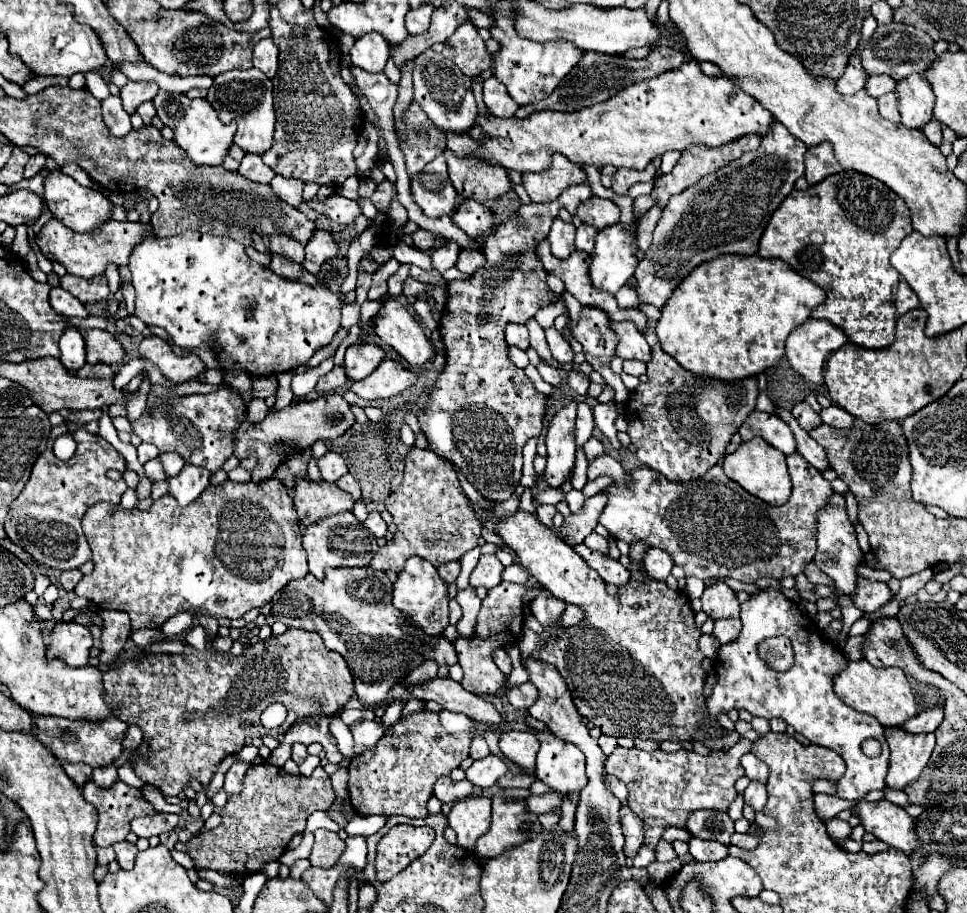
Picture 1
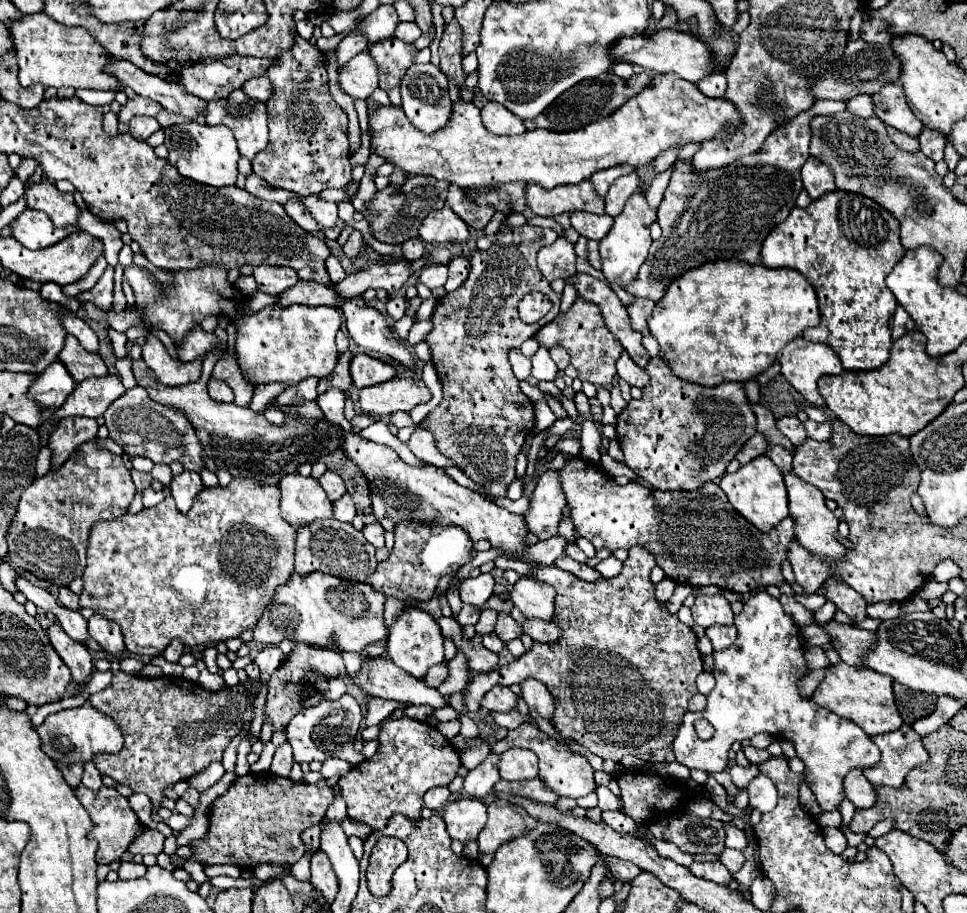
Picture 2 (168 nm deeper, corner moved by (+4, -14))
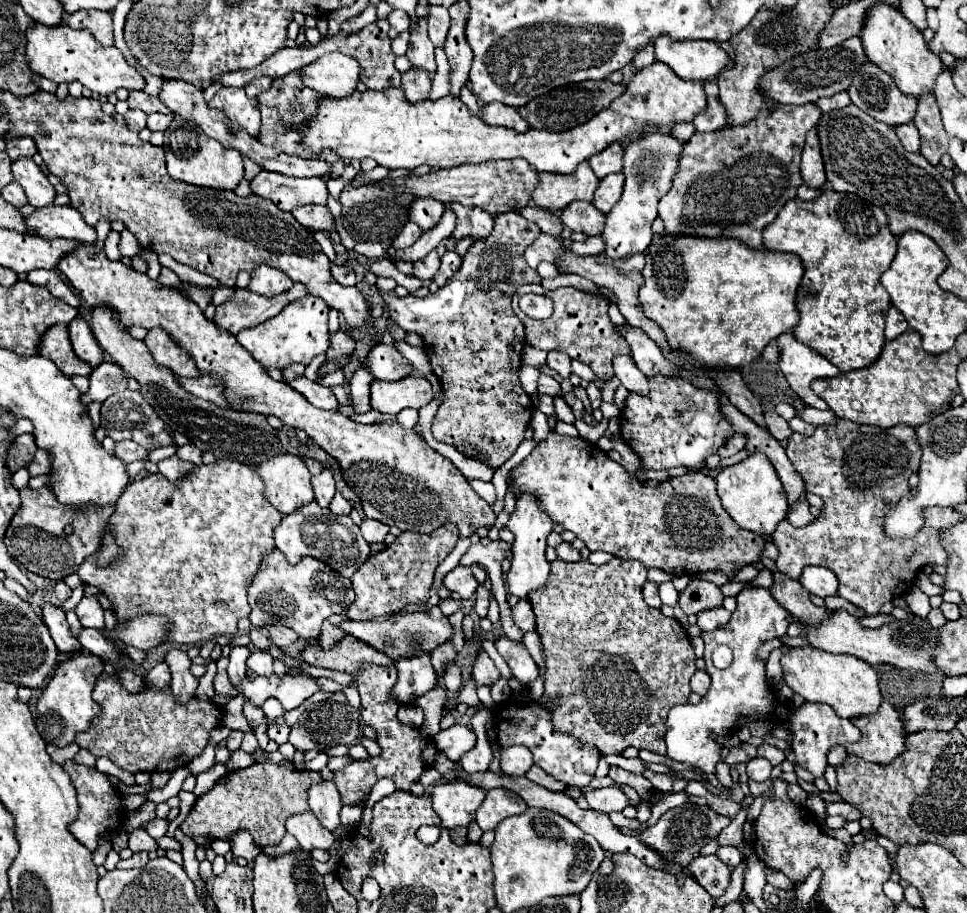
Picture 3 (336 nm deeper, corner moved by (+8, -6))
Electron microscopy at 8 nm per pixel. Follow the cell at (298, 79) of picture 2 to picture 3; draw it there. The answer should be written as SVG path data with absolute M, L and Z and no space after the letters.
M299 71L291 73L283 79L273 81L273 87L269 91L265 91L263 95L259 95L259 109L261 109L261 133L259 133L259 141L263 145L271 145L271 147L281 147L281 151L285 151L287 155L301 155L305 159L317 157L317 159L327 159L327 163L335 163L335 171L339 171L339 177L345 169L343 159L339 159L337 155L331 155L331 151L323 151L323 155L311 155L301 143L299 143L299 127L303 121L307 121L313 113L315 107L319 103L319 93L311 91L307 87L303 87L303 81L299 79Z

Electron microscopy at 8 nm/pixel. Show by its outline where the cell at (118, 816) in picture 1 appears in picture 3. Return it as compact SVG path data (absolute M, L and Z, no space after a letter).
M65 761L63 769L71 775L71 781L77 789L77 803L79 803L79 815L77 819L69 825L69 831L73 833L73 837L83 843L89 851L97 849L97 843L101 841L105 831L115 831L121 825L121 815L125 815L125 809L121 807L121 795L117 793L117 789L109 783L109 777L99 773L97 769L91 767L83 767L77 765L75 761Z

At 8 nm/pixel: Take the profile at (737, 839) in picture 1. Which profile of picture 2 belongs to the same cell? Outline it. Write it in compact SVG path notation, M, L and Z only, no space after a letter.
M725 849L725 851L721 853L719 861L721 861L731 873L737 873L737 871L743 867L743 863L745 863L745 855L743 855L743 851L737 851L737 849Z

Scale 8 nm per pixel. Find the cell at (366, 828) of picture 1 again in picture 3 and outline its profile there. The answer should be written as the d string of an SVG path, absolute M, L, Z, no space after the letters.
M343 805L341 807L341 823L345 827L359 825L361 815L363 815L363 805Z

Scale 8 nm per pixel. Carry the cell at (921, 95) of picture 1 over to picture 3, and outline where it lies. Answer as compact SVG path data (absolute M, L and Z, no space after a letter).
M865 63L859 73L855 73L849 89L847 89L851 103L857 105L861 111L869 113L871 117L875 117L881 123L887 125L901 125L901 123L911 123L915 109L917 109L917 99L913 95L903 95L895 81L891 79L891 75L887 75L885 71L881 71L877 65L873 63Z

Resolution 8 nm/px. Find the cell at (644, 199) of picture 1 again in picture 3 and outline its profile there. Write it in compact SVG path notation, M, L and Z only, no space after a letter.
M717 81L705 83L705 95L707 95L707 111L697 113L693 123L695 123L697 131L717 131L723 125L727 125L727 111L723 107L723 103L719 101Z

